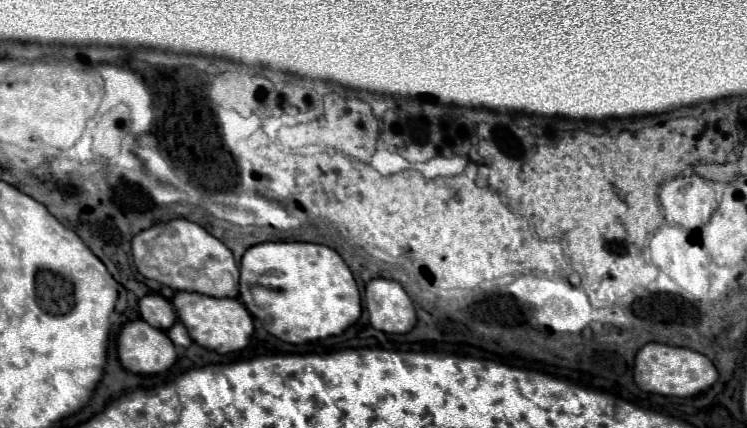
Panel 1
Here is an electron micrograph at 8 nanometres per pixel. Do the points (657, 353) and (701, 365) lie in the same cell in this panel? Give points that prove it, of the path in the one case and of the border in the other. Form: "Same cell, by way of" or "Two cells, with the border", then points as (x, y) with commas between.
Same cell, by way of (669, 358), (692, 358)

